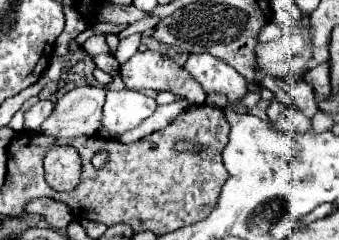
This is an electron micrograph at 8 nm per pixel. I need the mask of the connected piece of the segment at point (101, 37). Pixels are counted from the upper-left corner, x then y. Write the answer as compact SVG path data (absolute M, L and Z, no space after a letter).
M95 34L95 36L91 36L91 38L83 44L83 50L89 52L91 56L109 54L109 46L107 46L107 42L105 42L105 34Z

